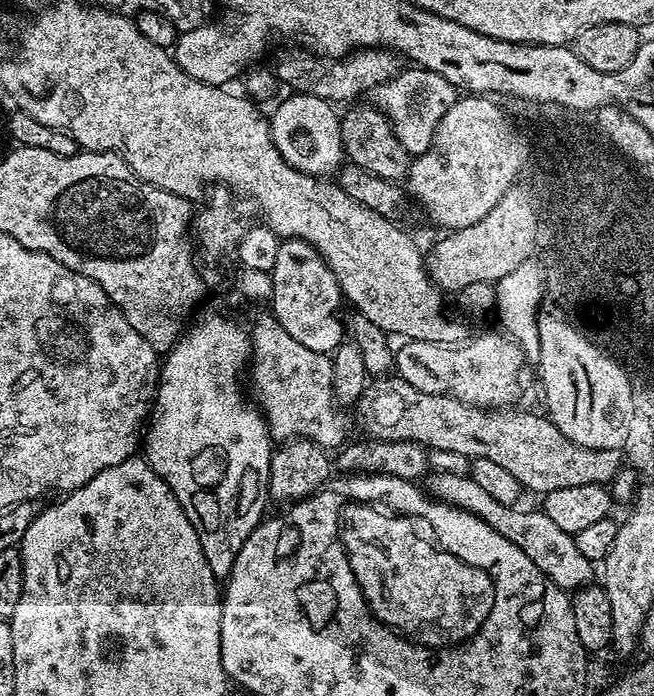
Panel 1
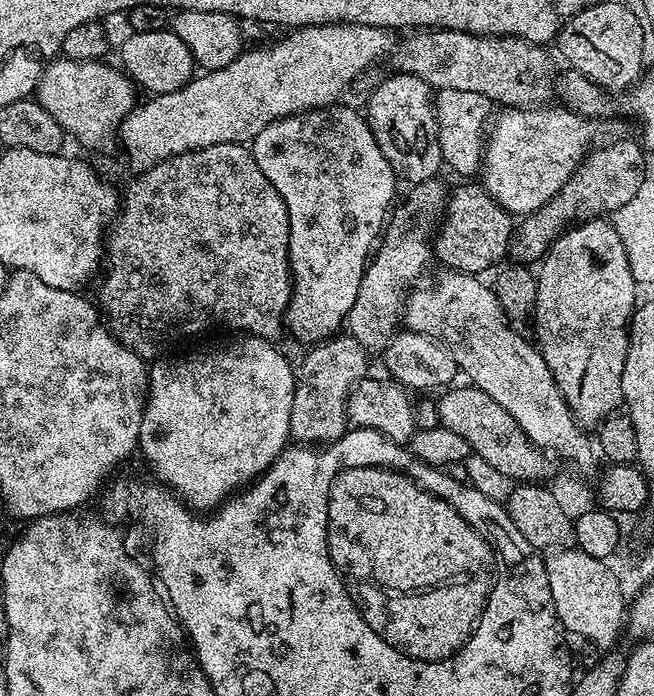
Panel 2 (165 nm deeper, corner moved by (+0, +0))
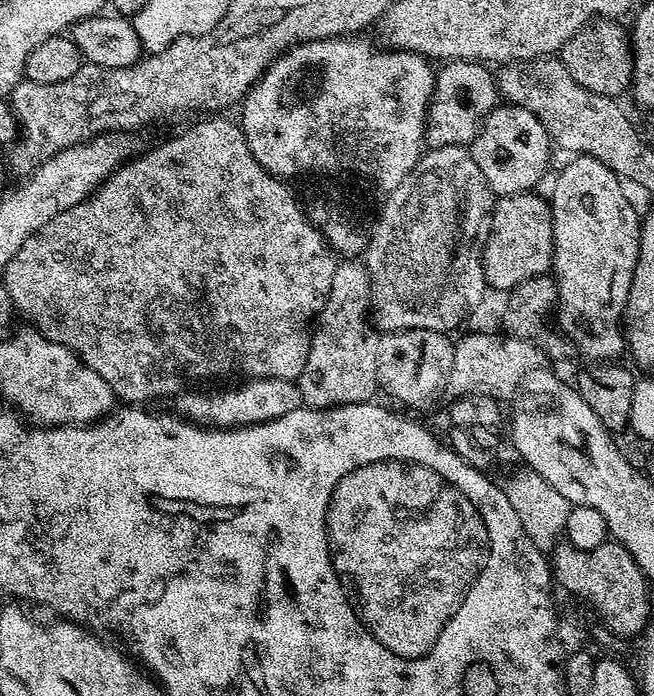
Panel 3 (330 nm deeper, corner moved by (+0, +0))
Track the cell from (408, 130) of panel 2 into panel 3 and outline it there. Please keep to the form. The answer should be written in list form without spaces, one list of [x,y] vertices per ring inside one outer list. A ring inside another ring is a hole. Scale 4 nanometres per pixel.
[[[449,60],[444,69],[436,72],[436,87],[432,90],[432,100],[428,103],[428,120],[424,123],[424,139],[429,149],[462,144],[471,145],[473,137],[484,122],[484,117],[492,113],[498,103],[498,89],[495,75],[487,72],[483,63],[474,60]]]

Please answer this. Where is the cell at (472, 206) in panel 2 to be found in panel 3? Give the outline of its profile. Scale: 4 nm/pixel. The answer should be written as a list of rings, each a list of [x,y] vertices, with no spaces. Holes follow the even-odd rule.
[[[535,191],[501,196],[493,203],[486,235],[482,240],[484,278],[507,294],[535,276],[545,275],[552,267],[552,206]]]

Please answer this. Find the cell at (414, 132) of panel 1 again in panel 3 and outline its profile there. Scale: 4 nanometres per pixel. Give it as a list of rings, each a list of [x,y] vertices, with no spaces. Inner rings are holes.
[[[497,103],[492,113],[484,117],[484,122],[473,137],[470,151],[482,178],[491,186],[497,197],[513,196],[519,192],[535,189],[536,183],[548,168],[548,159],[554,153],[554,142],[548,137],[546,126],[517,104]]]

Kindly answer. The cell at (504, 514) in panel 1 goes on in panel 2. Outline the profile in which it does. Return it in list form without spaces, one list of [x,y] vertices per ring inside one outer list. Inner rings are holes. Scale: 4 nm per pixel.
[[[577,548],[559,549],[553,551],[545,559],[547,570],[547,582],[550,584],[551,598],[554,600],[555,613],[558,614],[560,624],[569,634],[576,634],[584,639],[589,645],[595,645],[599,651],[608,652],[615,646],[626,622],[627,601],[620,584],[614,573],[610,571],[605,561],[592,558],[590,555]]]

